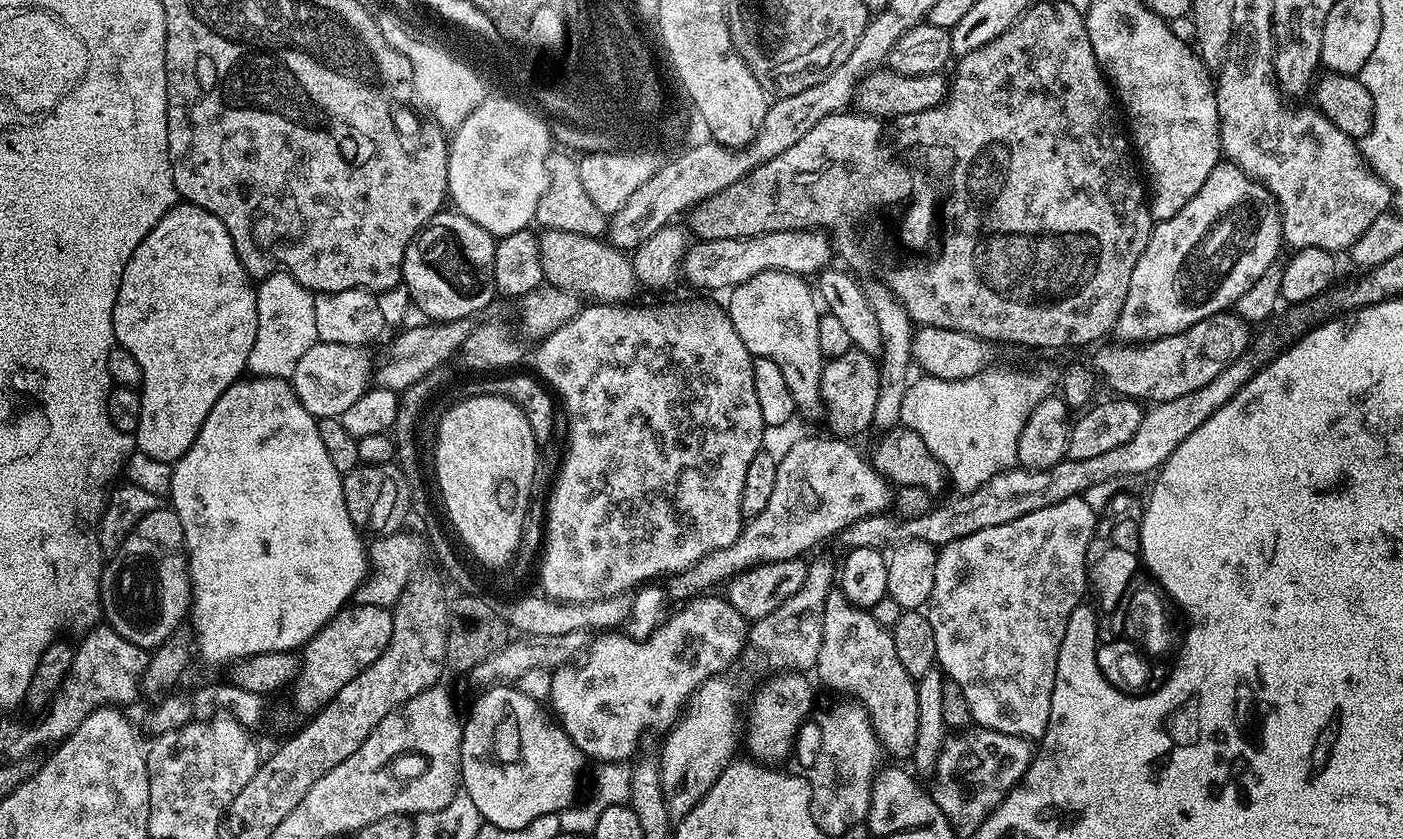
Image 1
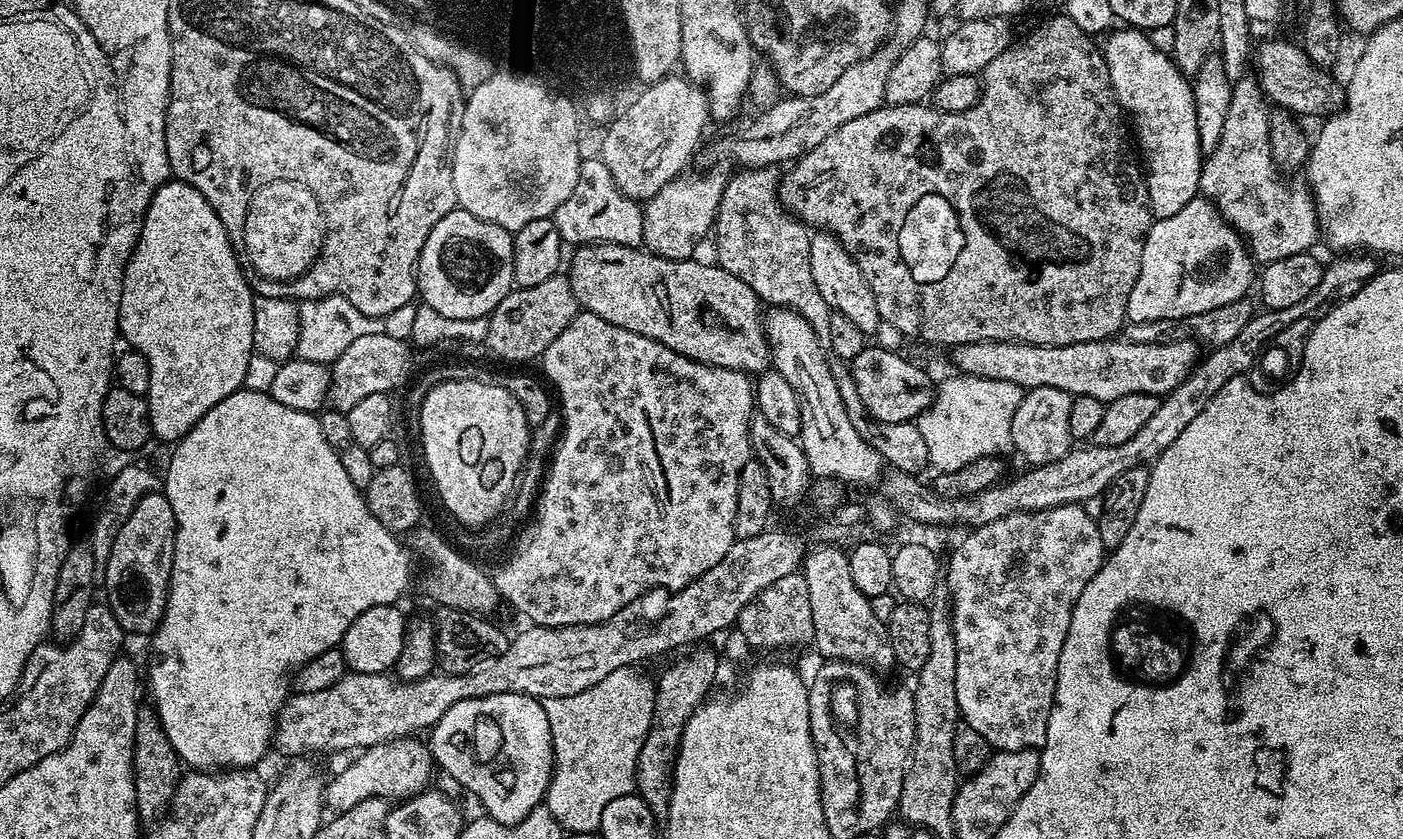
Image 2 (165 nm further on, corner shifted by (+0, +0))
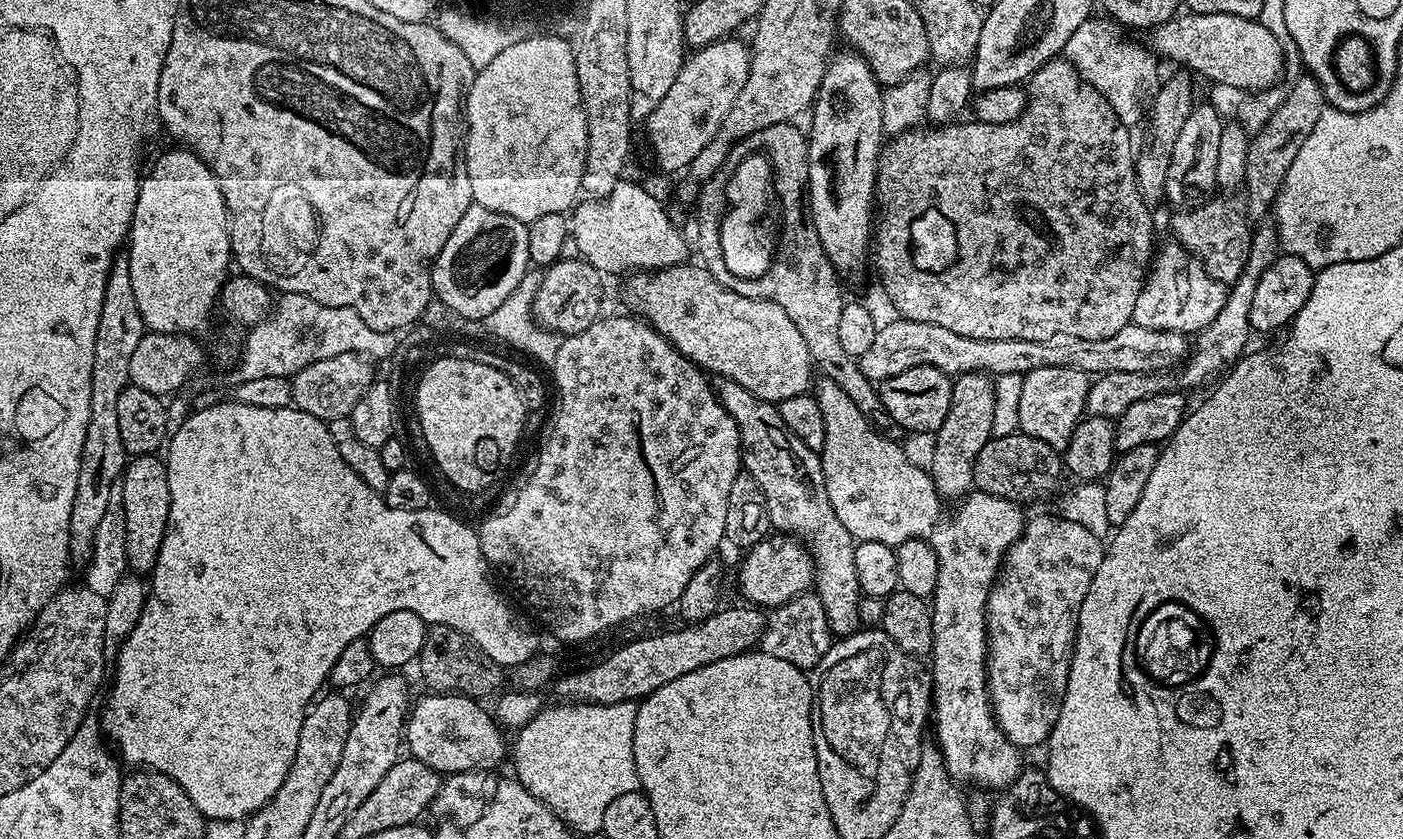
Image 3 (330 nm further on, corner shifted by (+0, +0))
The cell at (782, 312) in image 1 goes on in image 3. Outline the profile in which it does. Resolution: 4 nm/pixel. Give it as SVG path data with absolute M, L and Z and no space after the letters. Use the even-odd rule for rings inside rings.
M820 378L815 381L814 395L818 402L818 410L822 410L822 419L826 422L826 442L820 451L820 465L824 471L824 481L826 482L826 494L830 498L830 506L834 506L834 514L838 514L838 522L850 530L852 539L859 542L882 542L883 544L897 545L907 540L926 540L931 544L934 554L938 554L938 586L930 600L932 609L932 629L934 630L934 642L932 643L932 654L930 657L930 671L932 673L932 704L934 705L934 724L936 720L935 743L938 745L942 758L946 762L946 770L951 774L953 780L961 786L967 784L977 784L980 788L997 788L1003 790L1020 777L1026 761L1023 760L1021 749L1015 748L1010 742L1010 738L1004 736L1004 732L998 726L996 715L992 713L992 700L988 697L988 596L991 594L994 585L997 583L1000 575L1000 569L1004 562L1004 556L1010 550L1010 546L1019 536L1024 533L1026 515L1019 503L1014 500L1007 500L1004 497L995 497L994 494L988 494L973 490L959 501L960 504L953 512L947 512L944 509L945 501L940 492L936 489L936 483L932 480L931 471L919 468L912 464L912 460L895 444L892 440L884 437L885 433L877 428L875 423L862 411L854 402L850 402L846 390L838 386L838 382L827 378Z

